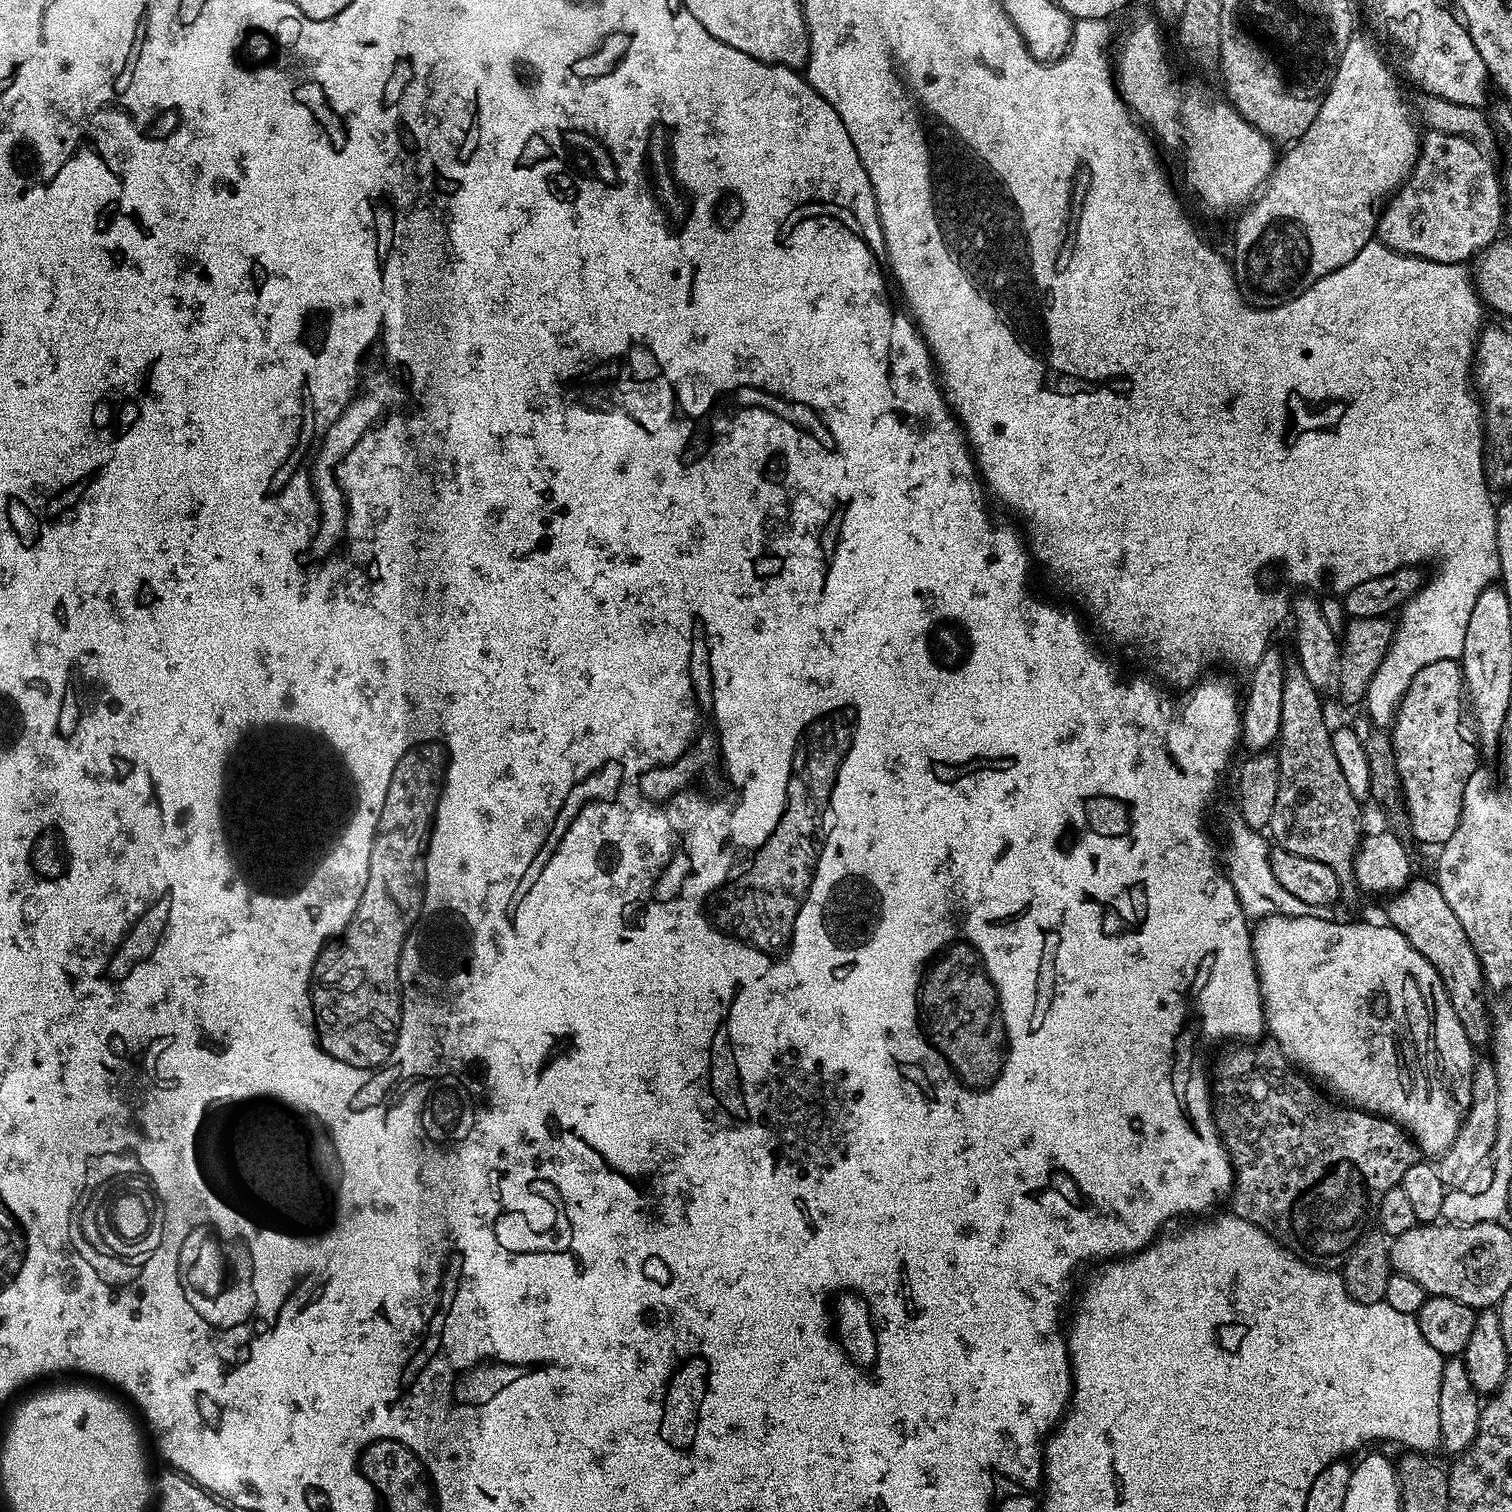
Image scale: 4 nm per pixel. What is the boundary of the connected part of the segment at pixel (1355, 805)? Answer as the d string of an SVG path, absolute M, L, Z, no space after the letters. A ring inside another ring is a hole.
M1292 662L1285 667L1284 685L1282 686L1282 726L1278 741L1280 760L1280 781L1278 782L1277 802L1270 825L1271 839L1290 854L1302 854L1302 858L1314 858L1314 862L1323 862L1338 874L1341 882L1353 879L1356 854L1360 848L1360 810L1362 804L1350 794L1350 785L1338 766L1338 754L1334 754L1332 732L1328 720L1324 717L1324 704L1321 693L1310 686L1310 678L1302 672L1299 662Z

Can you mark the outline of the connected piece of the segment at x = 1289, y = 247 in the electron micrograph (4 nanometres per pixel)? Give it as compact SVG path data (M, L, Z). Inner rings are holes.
M1354 34L1346 42L1346 50L1342 50L1342 58L1336 67L1336 77L1332 79L1332 85L1328 87L1328 93L1324 96L1324 101L1314 122L1310 122L1310 130L1306 130L1306 134L1302 134L1300 139L1289 147L1292 149L1285 156L1281 155L1277 159L1272 169L1272 175L1268 177L1268 183L1264 185L1259 195L1235 217L1235 220L1237 219L1236 233L1232 236L1230 263L1232 271L1236 274L1240 293L1255 308L1273 308L1279 304L1285 304L1287 300L1298 298L1306 290L1310 290L1310 286L1314 286L1314 282L1318 282L1318 278L1326 278L1326 274L1346 266L1346 262L1350 262L1354 258L1354 254L1358 254L1358 250L1362 250L1362 246L1373 243L1376 236L1376 221L1382 205L1408 179L1413 166L1416 165L1417 158L1420 157L1422 132L1421 129L1416 129L1417 117L1414 115L1413 109L1412 112L1408 109L1408 100L1404 97L1399 82L1396 81L1397 73L1390 67L1385 53L1381 49L1381 53L1376 49L1377 41L1372 40L1367 40L1360 34Z

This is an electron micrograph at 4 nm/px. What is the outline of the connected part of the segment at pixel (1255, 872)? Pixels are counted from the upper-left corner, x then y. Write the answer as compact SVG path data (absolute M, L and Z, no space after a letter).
M1234 818L1228 824L1228 845L1222 848L1222 864L1228 873L1240 899L1240 905L1249 918L1263 918L1266 916L1313 916L1314 918L1325 918L1326 912L1323 908L1311 908L1302 898L1294 898L1282 882L1274 876L1272 869L1272 858L1270 855L1270 844L1259 831L1251 829L1240 818Z

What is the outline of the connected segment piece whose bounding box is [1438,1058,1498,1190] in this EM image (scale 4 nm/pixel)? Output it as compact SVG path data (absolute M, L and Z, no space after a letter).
M1477 1059L1472 1065L1472 1101L1470 1102L1470 1110L1466 1114L1466 1118L1462 1122L1462 1126L1458 1130L1458 1138L1454 1138L1452 1145L1444 1152L1444 1155L1439 1157L1438 1169L1441 1180L1446 1189L1464 1188L1472 1180L1472 1175L1479 1170L1480 1167L1485 1167L1486 1161L1492 1152L1494 1146L1494 1138L1498 1134L1498 1078L1494 1075L1494 1066L1491 1059Z

